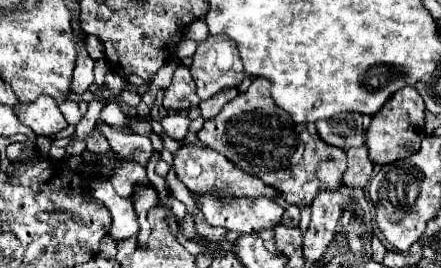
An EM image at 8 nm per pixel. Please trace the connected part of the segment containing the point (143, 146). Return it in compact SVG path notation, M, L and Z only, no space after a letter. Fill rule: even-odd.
M102 127L104 135L112 147L112 151L118 151L122 155L136 155L136 161L146 167L150 155L152 155L152 143L148 137L142 137L138 133L132 133L130 129L116 129L116 127Z

